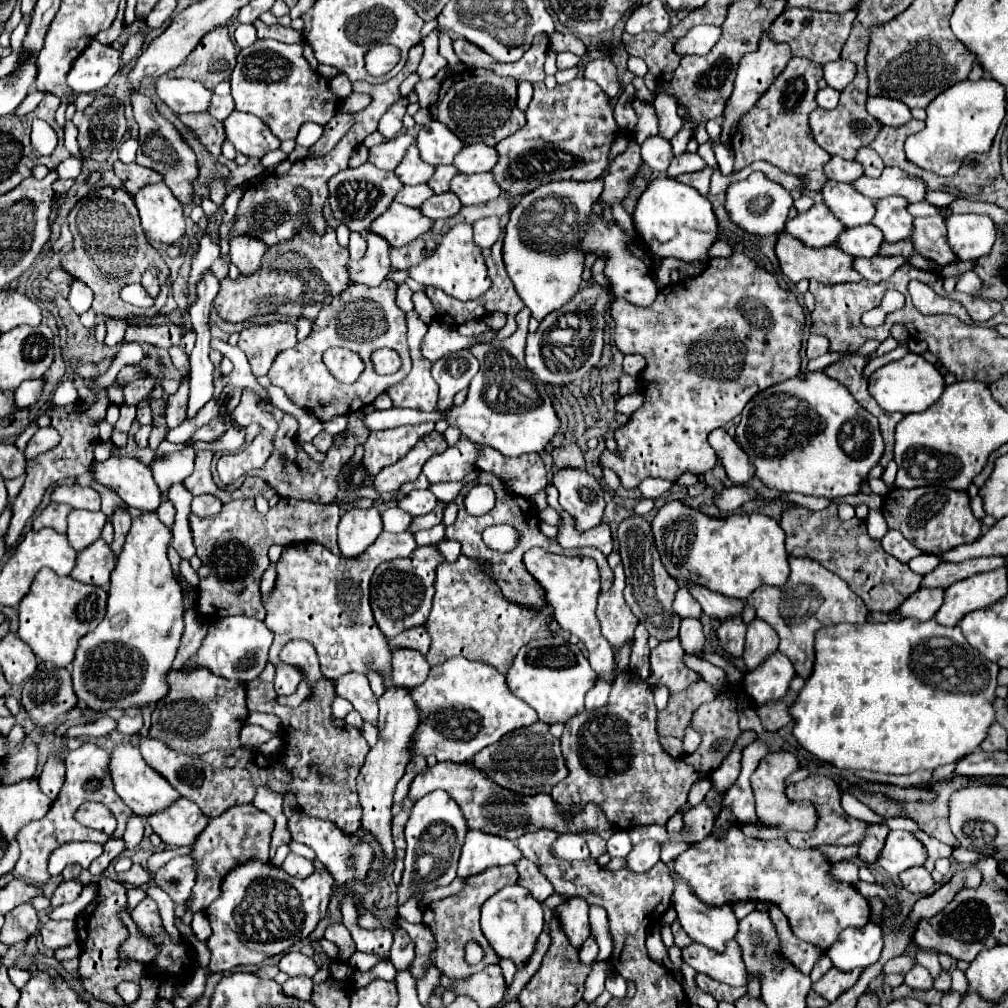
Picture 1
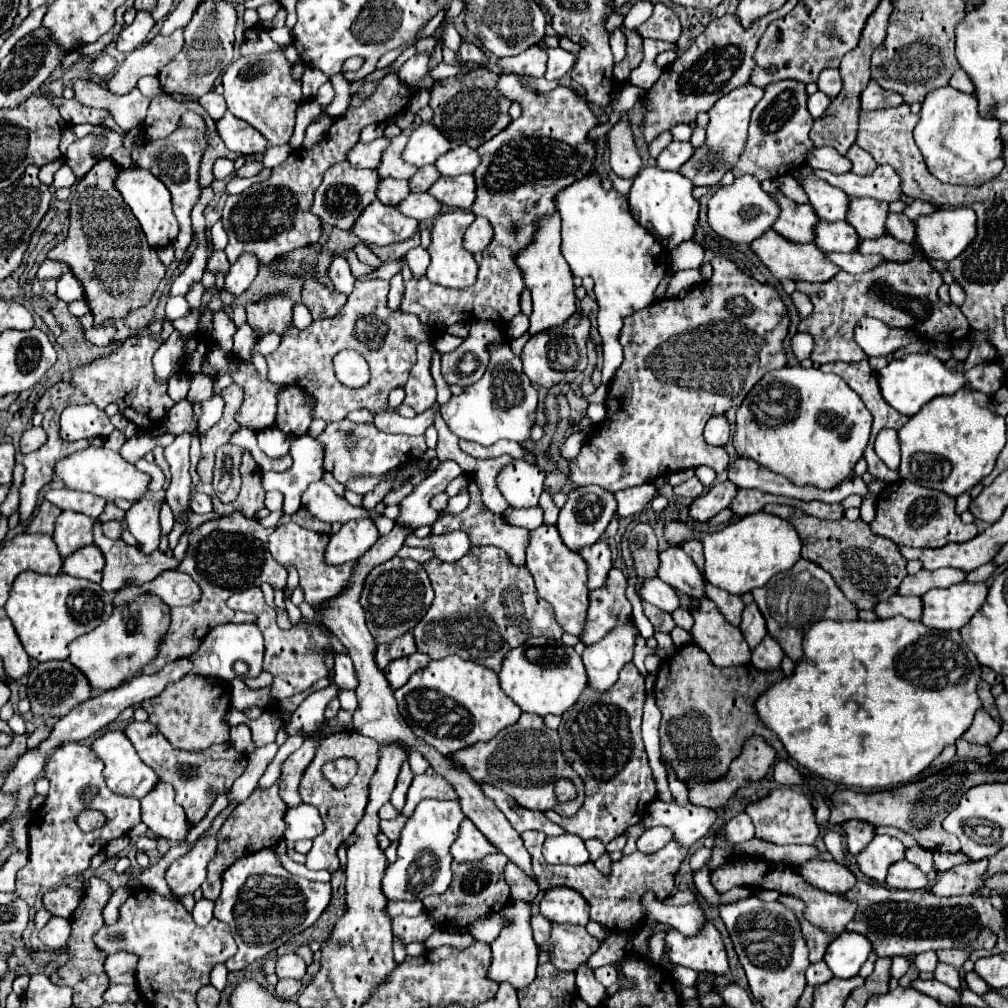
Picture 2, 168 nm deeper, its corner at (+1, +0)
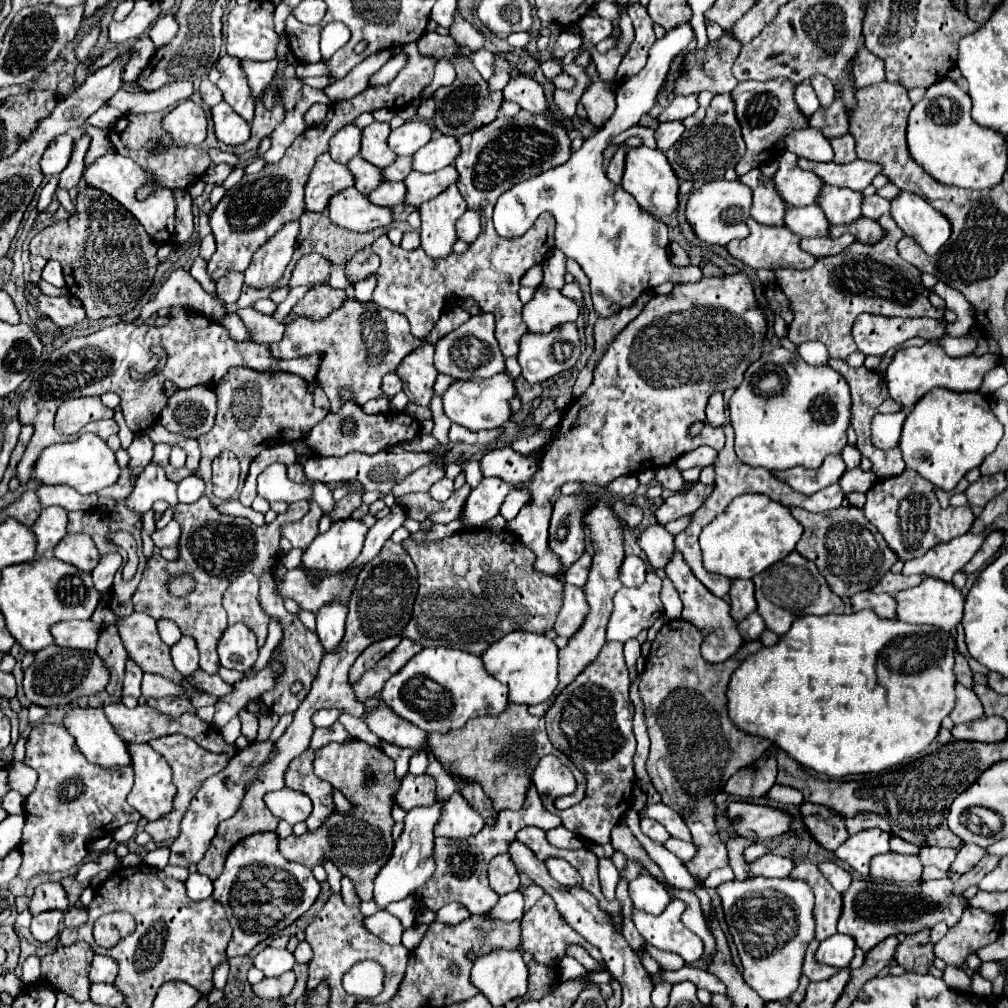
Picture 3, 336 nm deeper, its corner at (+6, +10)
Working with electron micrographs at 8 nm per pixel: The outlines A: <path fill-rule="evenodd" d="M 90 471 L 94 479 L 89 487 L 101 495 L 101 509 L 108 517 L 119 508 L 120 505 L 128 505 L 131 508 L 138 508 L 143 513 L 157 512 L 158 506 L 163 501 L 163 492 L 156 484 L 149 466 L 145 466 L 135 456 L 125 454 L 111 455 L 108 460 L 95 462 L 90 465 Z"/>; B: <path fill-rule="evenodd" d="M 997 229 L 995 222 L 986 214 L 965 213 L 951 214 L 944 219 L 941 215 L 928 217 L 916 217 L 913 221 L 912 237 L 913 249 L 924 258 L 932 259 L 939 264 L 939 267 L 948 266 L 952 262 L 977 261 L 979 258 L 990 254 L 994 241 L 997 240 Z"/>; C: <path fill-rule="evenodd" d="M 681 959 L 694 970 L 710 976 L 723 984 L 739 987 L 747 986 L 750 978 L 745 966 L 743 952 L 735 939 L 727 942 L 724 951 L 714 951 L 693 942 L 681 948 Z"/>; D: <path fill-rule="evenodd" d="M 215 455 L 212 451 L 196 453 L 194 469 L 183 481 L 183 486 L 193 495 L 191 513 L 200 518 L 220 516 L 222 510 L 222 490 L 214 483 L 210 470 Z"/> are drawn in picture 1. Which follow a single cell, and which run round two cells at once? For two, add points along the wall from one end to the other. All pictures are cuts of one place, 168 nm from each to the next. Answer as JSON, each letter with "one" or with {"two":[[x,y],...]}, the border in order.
{"A":{"two":[[94,479],[110,488],[124,503]]},"B":{"two":[[945,219],[948,245],[958,258]]},"C":"one","D":{"two":[[193,496],[210,493],[220,500]]}}

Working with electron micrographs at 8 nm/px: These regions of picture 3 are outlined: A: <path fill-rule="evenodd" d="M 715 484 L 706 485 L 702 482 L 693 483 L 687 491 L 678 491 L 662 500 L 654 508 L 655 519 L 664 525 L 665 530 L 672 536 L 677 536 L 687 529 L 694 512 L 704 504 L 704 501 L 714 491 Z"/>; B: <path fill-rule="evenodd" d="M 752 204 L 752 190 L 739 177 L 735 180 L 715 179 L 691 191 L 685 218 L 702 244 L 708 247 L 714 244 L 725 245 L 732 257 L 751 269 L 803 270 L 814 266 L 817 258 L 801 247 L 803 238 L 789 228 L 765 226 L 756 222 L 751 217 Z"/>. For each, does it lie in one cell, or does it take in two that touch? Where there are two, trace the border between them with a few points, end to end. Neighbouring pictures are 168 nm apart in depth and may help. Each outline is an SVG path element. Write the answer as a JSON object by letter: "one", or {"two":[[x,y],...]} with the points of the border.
{"A":{"two":[[692,515],[687,513],[668,521],[664,525]]},"B":{"two":[[750,216],[746,221],[749,233],[745,237],[732,239],[725,245]]}}

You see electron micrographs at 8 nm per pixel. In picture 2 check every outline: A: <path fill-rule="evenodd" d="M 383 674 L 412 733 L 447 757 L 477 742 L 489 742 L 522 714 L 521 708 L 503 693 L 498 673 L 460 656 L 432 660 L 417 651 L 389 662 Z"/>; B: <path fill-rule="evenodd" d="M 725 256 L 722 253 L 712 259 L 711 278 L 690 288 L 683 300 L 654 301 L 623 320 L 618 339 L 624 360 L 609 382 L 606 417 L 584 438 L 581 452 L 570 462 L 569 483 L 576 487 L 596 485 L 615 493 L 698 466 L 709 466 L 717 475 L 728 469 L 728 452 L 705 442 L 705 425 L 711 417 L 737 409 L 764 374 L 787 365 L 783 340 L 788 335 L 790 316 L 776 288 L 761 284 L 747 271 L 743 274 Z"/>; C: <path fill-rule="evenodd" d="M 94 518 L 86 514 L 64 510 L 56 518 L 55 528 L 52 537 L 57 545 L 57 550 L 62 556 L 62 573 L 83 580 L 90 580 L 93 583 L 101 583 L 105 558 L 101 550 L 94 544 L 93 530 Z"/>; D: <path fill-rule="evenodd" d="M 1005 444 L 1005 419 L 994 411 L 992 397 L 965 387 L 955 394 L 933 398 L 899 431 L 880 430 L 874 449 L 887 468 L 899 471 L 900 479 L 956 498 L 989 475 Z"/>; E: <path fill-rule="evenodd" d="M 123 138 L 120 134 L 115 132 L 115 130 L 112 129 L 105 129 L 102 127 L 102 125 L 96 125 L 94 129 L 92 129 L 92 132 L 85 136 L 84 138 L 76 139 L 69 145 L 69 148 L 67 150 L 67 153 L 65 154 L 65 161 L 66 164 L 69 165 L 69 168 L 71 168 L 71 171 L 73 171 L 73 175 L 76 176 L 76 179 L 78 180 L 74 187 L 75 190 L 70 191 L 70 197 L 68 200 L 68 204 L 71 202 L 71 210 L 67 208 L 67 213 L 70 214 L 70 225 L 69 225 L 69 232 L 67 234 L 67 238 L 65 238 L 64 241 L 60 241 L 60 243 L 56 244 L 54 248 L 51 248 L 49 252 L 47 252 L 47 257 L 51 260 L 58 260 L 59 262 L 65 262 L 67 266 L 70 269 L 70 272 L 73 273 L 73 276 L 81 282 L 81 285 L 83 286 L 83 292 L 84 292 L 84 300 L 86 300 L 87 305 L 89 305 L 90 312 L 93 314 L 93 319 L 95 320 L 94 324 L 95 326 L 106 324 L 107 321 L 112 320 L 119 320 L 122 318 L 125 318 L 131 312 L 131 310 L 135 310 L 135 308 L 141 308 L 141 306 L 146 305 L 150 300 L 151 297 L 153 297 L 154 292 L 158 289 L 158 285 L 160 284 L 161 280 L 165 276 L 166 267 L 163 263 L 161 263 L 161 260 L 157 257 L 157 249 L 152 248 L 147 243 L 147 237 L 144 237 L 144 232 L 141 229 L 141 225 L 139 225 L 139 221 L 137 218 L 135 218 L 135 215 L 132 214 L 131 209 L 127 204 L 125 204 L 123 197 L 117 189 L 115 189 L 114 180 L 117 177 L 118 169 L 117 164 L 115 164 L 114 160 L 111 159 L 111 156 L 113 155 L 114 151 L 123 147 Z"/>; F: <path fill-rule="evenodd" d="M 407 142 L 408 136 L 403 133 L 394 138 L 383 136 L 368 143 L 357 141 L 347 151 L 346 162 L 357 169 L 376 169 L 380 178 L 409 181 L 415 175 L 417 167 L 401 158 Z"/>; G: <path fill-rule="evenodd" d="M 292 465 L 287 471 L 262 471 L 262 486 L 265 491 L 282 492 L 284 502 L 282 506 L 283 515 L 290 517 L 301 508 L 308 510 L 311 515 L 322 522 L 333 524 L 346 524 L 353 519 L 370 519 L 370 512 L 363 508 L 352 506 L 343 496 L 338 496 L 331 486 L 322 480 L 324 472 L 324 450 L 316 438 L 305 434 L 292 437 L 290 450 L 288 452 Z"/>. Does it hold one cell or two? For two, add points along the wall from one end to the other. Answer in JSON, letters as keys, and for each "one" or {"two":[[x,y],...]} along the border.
{"A":{"two":[[431,660],[417,669],[402,685],[393,691]]},"B":"one","C":{"two":[[93,544],[83,545],[63,558]]},"D":{"two":[[898,431],[899,450],[898,469]]},"E":{"two":[[110,157],[104,157],[78,181]]},"F":{"two":[[390,138],[381,153],[380,161],[376,168]]},"G":{"two":[[321,480],[315,480],[302,493],[300,496],[302,507]]}}

